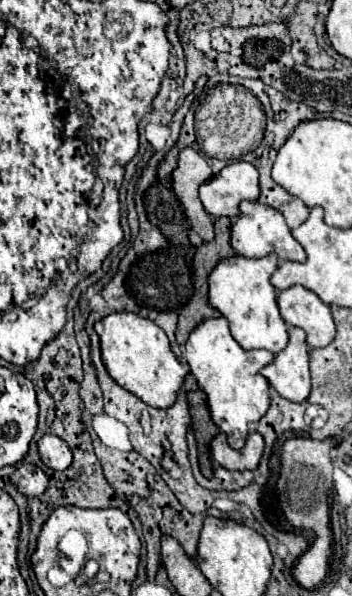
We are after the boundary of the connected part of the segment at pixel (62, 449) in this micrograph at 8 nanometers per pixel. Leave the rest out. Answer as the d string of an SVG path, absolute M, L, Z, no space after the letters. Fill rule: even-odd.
M44 435L44 437L38 441L38 449L40 449L40 459L42 459L44 465L48 465L50 469L64 471L64 469L68 469L70 463L72 463L72 449L70 449L70 445L66 445L66 441L62 441L60 437Z

